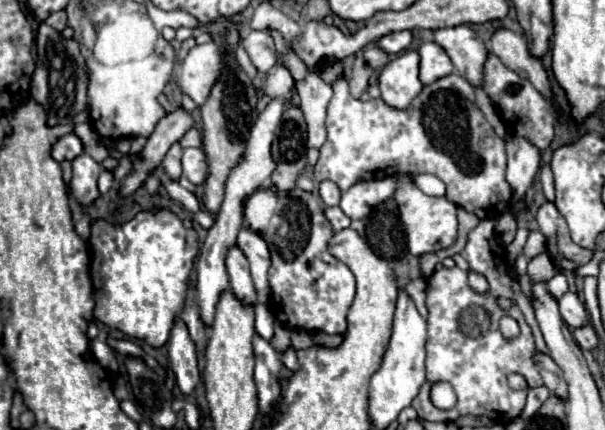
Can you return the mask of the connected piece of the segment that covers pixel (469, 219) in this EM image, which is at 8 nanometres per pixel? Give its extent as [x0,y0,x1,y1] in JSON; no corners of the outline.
[438,208,480,260]

